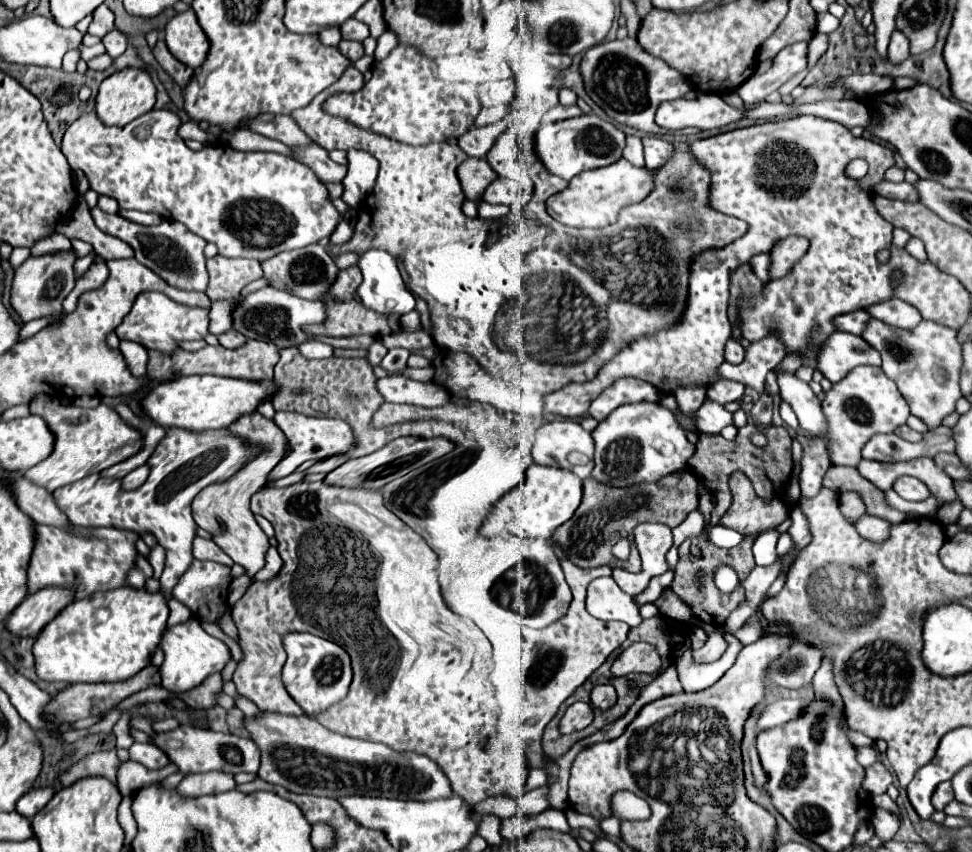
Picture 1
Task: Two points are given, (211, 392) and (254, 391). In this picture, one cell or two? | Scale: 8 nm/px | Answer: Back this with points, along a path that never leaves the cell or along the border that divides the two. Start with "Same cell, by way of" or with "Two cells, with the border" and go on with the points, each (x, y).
Same cell, by way of (233, 388)

